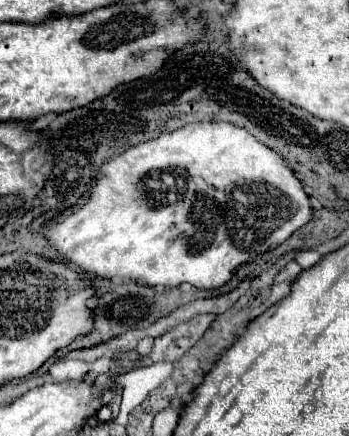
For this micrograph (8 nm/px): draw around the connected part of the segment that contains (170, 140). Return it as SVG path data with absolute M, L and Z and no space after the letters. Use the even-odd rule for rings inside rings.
M220 121L220 123L192 123L174 133L164 133L158 139L140 143L120 155L114 155L112 159L108 159L102 165L100 179L90 189L90 197L82 197L74 209L66 211L60 219L50 223L50 227L46 227L46 231L44 231L44 235L52 245L58 247L58 251L72 265L76 265L80 271L86 271L90 275L98 275L98 277L106 277L106 279L128 277L132 281L144 279L150 285L162 285L162 287L178 287L182 283L190 283L198 289L218 289L232 279L232 271L236 267L240 267L242 263L248 263L250 259L254 259L260 253L276 249L280 243L284 243L294 231L298 231L310 219L312 219L310 197L306 195L302 183L296 179L294 171L290 171L290 167L286 167L284 159L274 149L270 149L264 143L260 143L258 139L254 139L254 135L250 135L246 129L236 127L234 123Z

